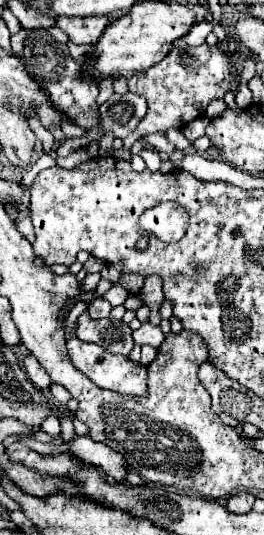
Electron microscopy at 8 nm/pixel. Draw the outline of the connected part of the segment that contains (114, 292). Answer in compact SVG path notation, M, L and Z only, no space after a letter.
M120 283L113 284L112 287L103 295L103 298L108 300L112 307L124 305L124 301L126 301L128 297L132 297L132 293L126 291Z

